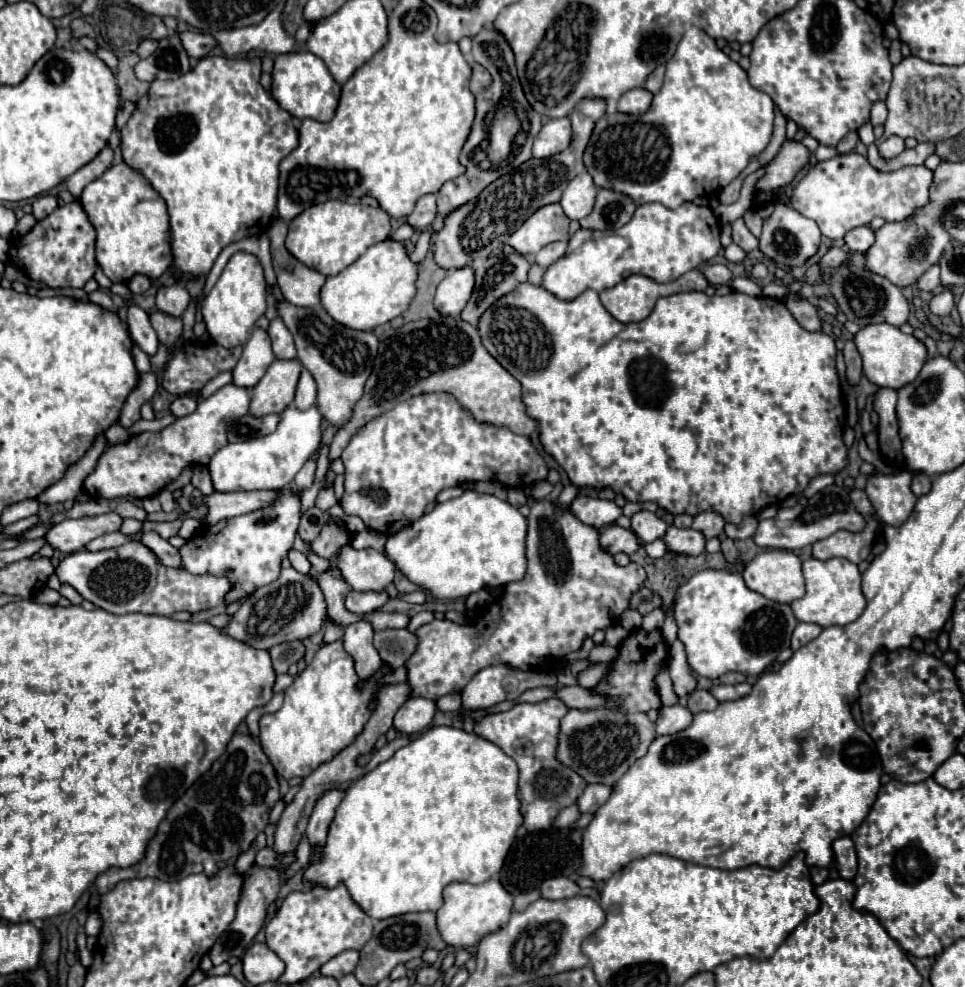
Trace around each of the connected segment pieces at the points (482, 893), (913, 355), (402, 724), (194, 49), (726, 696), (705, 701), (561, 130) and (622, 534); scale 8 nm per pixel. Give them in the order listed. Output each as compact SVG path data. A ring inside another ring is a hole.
M488 879L480 885L470 885L470 883L450 883L444 889L444 905L436 911L436 927L440 929L440 937L444 937L444 943L450 947L470 947L476 945L484 935L494 933L496 929L504 927L510 919L512 913L512 897L508 891L500 885L496 879Z
M888 323L862 327L854 335L854 343L864 361L864 375L868 377L868 381L872 381L878 387L900 389L912 383L926 361L926 347L914 335L906 335L898 327L892 327Z
M408 699L394 715L394 729L404 735L422 733L436 713L436 703L428 699Z
M184 31L184 33L178 33L180 41L182 41L182 47L186 49L186 53L194 59L202 59L210 53L212 47L216 47L216 41L206 35L206 33L196 33L196 31Z
M718 683L718 685L714 685L712 689L710 689L710 693L718 699L718 701L732 701L732 699L740 699L740 697L744 697L744 695L748 695L750 693L750 685L748 683L738 683L738 685L722 685L722 683Z
M692 691L688 695L688 705L686 707L692 713L700 713L700 711L712 711L712 709L716 709L716 705L718 705L718 701L708 691Z
M550 119L540 133L536 135L534 141L534 157L552 157L556 153L562 153L564 149L568 149L570 145L570 137L572 137L572 129L570 129L570 119Z
M610 525L600 531L600 547L604 551L608 551L610 555L616 555L616 553L632 555L640 547L640 541L636 539L636 535L630 529Z

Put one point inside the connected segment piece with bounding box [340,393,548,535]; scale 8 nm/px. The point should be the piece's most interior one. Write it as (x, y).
(428, 443)

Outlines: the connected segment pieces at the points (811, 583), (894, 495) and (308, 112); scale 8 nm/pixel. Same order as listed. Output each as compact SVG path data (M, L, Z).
M832 557L828 561L808 559L802 563L802 573L806 579L806 595L792 601L792 611L798 621L816 623L820 627L848 625L860 617L866 607L866 599L860 589L860 571L848 559Z
M902 471L894 475L874 473L868 477L866 483L868 499L872 501L872 507L886 525L898 527L910 517L916 505L916 497L910 491L912 477L914 475L910 471Z
M292 51L292 53L278 55L274 59L270 93L284 111L288 111L298 119L310 117L316 121L330 121L338 107L340 85L332 79L324 61L320 61L320 57L308 51Z

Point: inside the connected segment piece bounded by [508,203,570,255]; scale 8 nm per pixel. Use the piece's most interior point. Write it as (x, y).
(549, 224)

